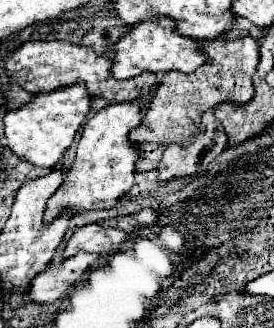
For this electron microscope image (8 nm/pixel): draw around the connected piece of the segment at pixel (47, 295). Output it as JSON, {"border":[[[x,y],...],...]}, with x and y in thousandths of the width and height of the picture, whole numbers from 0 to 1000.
{"border":[[[285,768],[263,787],[241,787],[226,805],[190,811],[139,835],[117,860],[117,878],[102,890],[102,909],[139,927],[190,927],[219,909],[241,902],[241,884],[299,854],[307,829],[328,823],[365,774],[321,774],[321,768]]]}

